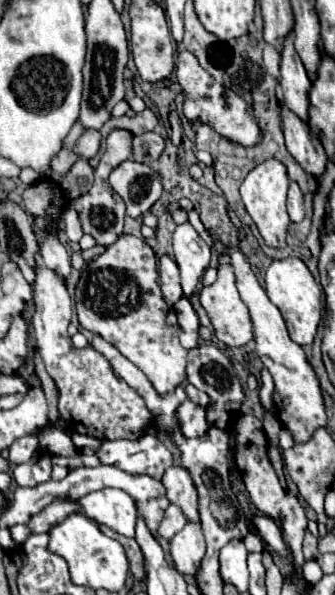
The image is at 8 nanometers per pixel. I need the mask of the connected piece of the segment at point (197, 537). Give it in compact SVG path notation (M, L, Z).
M187 522L185 528L171 538L171 556L181 574L193 576L197 572L205 556L205 540L199 522Z

